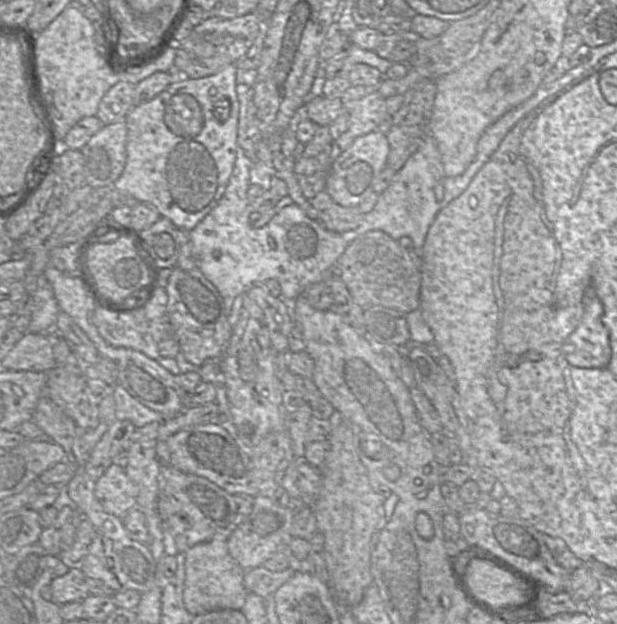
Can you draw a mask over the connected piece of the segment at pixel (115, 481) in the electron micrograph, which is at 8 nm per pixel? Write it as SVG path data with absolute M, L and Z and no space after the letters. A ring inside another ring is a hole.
M114 463L95 482L95 496L104 510L120 519L137 508L138 494L125 469Z

